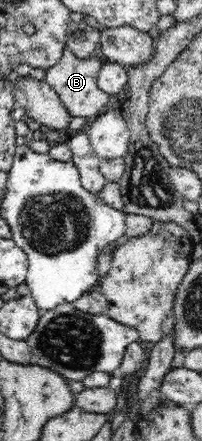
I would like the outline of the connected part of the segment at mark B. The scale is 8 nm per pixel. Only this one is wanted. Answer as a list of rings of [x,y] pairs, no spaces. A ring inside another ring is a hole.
[[[66,48],[63,58],[46,70],[45,79],[60,96],[60,100],[72,118],[85,118],[89,122],[106,109],[109,95],[98,87],[98,74],[102,63],[100,56],[81,60]]]

